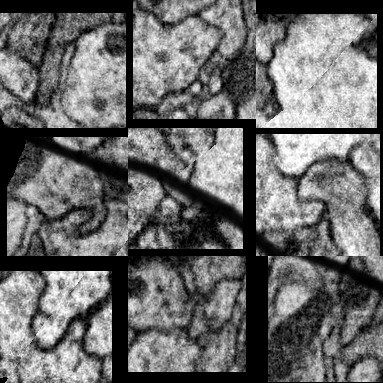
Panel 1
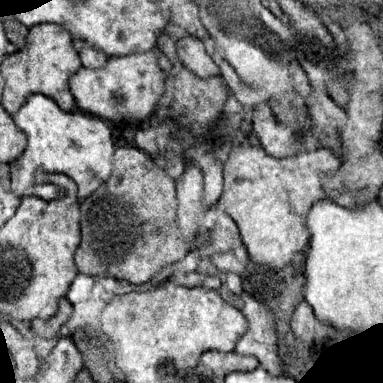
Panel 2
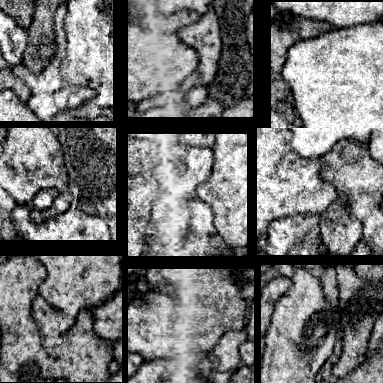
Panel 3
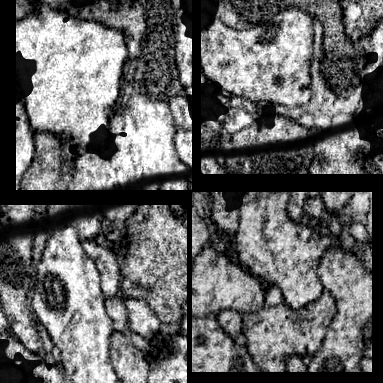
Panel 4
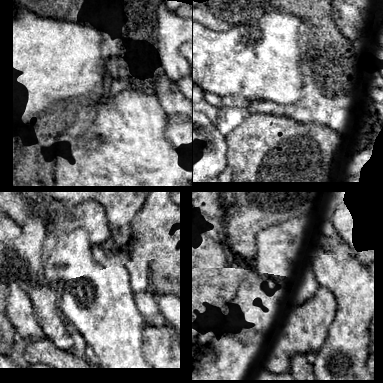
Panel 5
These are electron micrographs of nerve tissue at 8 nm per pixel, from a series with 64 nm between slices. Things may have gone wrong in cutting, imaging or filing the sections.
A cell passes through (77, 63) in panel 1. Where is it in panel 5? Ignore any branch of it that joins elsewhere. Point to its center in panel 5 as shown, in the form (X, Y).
(259, 62)

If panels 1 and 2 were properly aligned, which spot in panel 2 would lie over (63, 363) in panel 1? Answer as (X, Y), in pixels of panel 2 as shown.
(45, 74)

